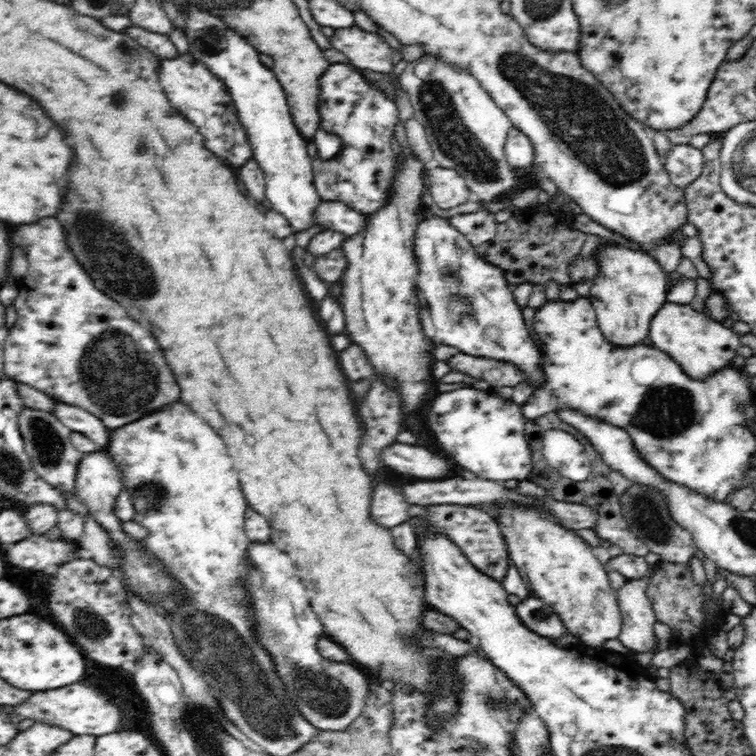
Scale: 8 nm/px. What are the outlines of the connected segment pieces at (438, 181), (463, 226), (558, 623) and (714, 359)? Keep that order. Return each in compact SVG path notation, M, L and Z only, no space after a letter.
M429 165L426 170L430 196L439 209L449 210L459 204L466 204L472 192L457 170Z
M482 210L474 214L458 214L448 219L474 247L481 246L484 242L492 241L497 233L499 223L496 216L488 210Z
M528 596L521 603L514 606L520 621L530 630L546 638L562 638L566 632L566 625L562 623L560 615L554 614L550 606L542 600Z
M666 302L654 314L648 332L653 346L668 354L694 380L708 378L710 374L726 368L726 364L733 364L740 345L738 333L732 328L724 327L721 322L711 319L706 313L694 311L689 304L674 304Z

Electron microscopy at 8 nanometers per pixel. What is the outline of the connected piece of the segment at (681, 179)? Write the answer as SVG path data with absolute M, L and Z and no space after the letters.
M672 143L670 152L661 157L661 160L664 169L668 171L670 181L683 189L700 176L704 166L702 149L686 144Z

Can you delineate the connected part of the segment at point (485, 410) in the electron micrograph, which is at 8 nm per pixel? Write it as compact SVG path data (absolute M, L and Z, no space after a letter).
M465 386L438 393L429 403L428 422L442 451L480 478L506 481L526 480L532 471L532 453L526 442L523 406L506 400L491 390Z

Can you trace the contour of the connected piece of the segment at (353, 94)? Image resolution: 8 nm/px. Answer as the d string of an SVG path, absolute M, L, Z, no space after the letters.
M330 63L328 70L318 78L318 85L320 126L339 136L345 149L336 158L324 160L318 155L314 141L308 140L317 193L323 201L342 202L362 215L374 214L382 210L389 199L395 175L397 148L393 134L398 122L396 103L350 63Z

